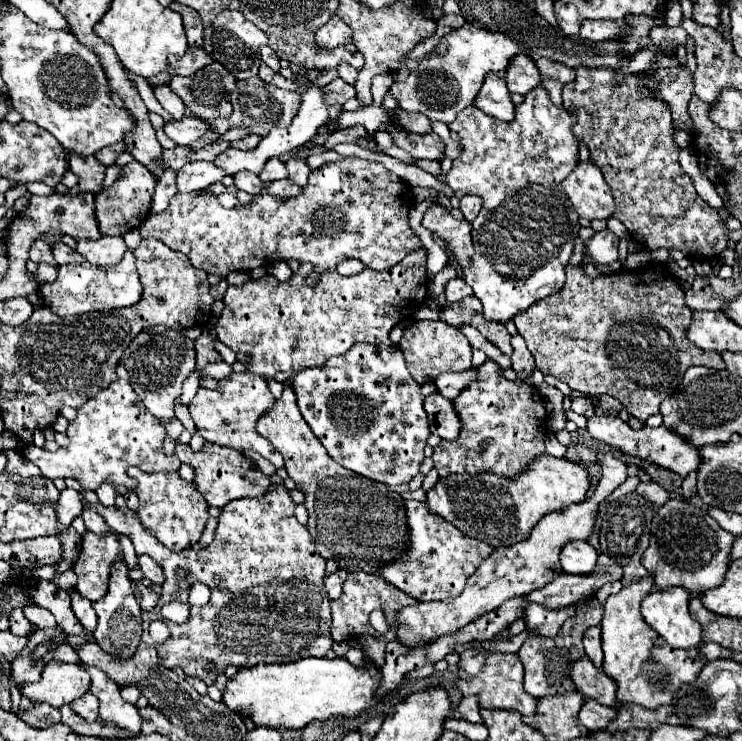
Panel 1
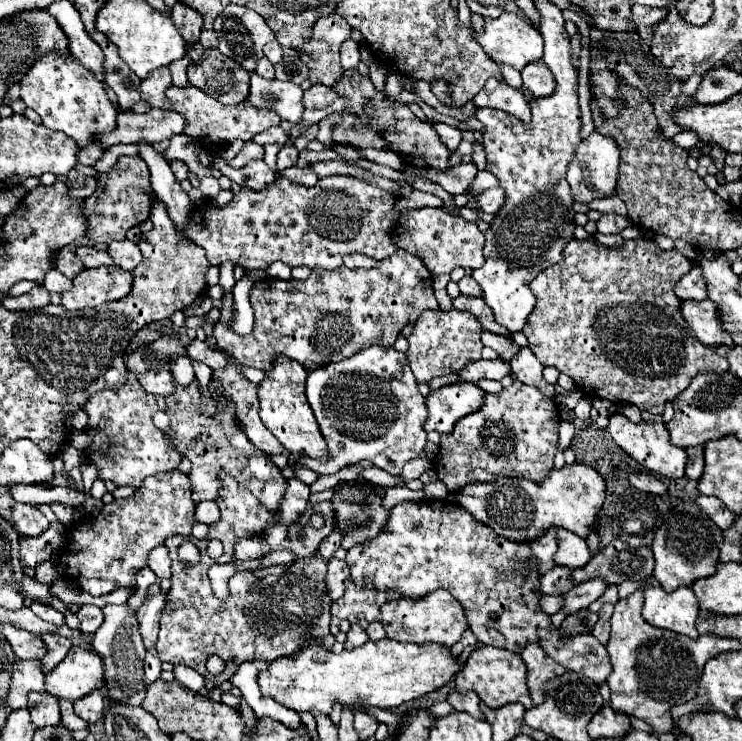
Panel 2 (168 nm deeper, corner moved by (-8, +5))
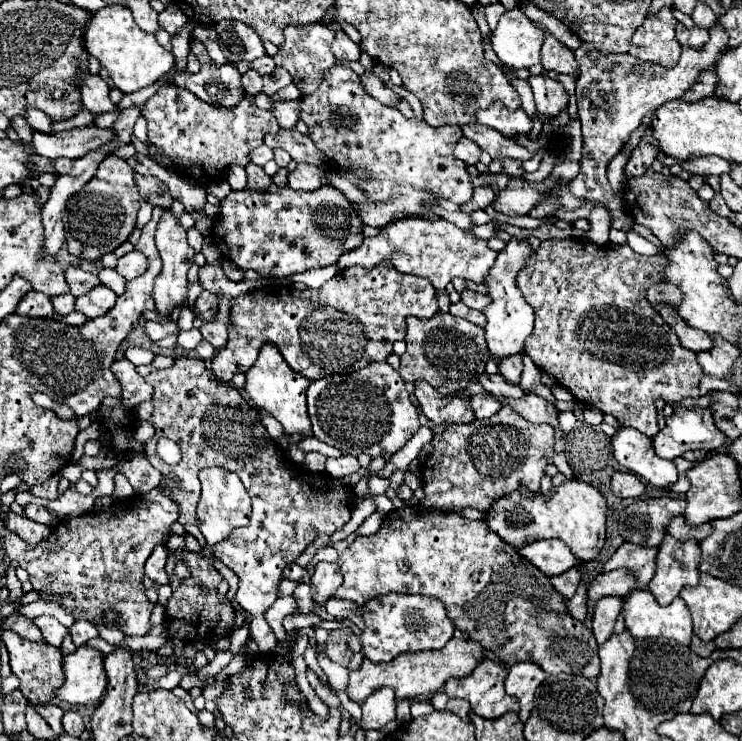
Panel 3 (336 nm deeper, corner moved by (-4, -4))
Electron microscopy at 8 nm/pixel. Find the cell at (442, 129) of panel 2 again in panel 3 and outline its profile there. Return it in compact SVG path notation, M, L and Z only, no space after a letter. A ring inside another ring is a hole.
M461 138L457 144L455 144L455 156L461 158L463 162L475 166L479 162L479 156L481 156L481 148L469 140L469 138Z

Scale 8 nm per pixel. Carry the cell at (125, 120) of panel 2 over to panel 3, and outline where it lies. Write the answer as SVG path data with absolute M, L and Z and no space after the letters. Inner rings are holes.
M83 126L73 128L67 132L57 134L33 134L33 150L49 160L57 158L81 158L87 152L99 148L101 144L107 144L113 140L111 130L101 130L95 126Z

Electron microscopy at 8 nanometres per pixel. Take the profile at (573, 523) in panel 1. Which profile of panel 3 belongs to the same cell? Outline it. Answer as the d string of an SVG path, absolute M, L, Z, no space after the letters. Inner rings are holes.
M385 594L383 598L373 598L371 602L365 602L363 606L363 620L365 628L361 630L361 646L363 646L363 656L369 658L371 662L391 662L395 656L403 652L419 652L419 650L439 650L443 648L451 638L453 638L453 622L445 614L443 602L431 596L423 594Z

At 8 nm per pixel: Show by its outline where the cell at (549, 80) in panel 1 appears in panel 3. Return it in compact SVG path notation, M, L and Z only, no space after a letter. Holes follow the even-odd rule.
M516 7L501 16L493 32L493 50L507 68L531 68L541 60L543 40L543 30Z

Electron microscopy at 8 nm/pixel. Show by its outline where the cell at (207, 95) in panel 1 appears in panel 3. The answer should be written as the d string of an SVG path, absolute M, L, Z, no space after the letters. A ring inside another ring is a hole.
M191 40L191 52L201 62L199 74L173 74L173 84L177 88L185 88L193 92L197 98L201 98L207 104L213 106L237 106L237 102L243 98L241 88L241 74L233 64L215 64L201 40Z

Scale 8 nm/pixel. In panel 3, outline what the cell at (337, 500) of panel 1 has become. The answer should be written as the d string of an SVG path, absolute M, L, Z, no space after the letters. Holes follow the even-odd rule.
M263 344L263 348L259 348L259 358L245 374L245 390L253 400L253 404L275 416L283 424L285 432L291 436L293 434L311 436L311 422L307 416L307 402L305 402L305 392L309 384L311 380L293 372L287 366L285 358L281 356L275 344Z

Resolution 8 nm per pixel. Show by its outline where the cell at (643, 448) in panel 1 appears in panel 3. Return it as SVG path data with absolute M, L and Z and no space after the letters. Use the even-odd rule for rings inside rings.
M621 428L613 440L613 454L621 466L651 486L667 488L677 480L673 462L657 458L651 438L635 428Z

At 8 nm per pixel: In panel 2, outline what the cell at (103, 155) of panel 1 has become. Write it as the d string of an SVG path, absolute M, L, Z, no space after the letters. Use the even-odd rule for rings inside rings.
M93 143L93 145L87 145L87 149L81 149L79 151L79 163L83 165L93 165L97 163L105 153L105 147L99 145L99 143Z

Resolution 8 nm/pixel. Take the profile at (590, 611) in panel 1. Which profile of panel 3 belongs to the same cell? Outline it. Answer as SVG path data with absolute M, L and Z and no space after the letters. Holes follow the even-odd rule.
M519 662L509 668L509 676L505 680L507 694L515 696L519 700L519 718L521 722L527 722L529 712L535 702L535 690L545 680L545 672L535 666L533 662Z

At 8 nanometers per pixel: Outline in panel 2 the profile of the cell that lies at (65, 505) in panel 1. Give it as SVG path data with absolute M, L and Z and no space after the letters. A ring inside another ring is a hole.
M51 503L51 509L53 509L53 513L57 515L59 523L65 523L65 525L73 523L73 509L71 509L69 505L59 505L59 503Z

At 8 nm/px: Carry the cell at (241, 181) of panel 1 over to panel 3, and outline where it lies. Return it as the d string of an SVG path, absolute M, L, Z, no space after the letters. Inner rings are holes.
M247 164L247 188L263 190L263 188L269 188L269 186L271 186L271 176L267 176L261 166Z

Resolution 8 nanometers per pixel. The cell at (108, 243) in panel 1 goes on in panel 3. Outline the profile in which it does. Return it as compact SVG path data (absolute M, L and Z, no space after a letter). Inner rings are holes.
M133 250L133 252L125 254L123 258L119 258L115 270L117 270L123 278L133 280L133 278L141 276L141 274L147 270L147 258L145 258L139 250Z

